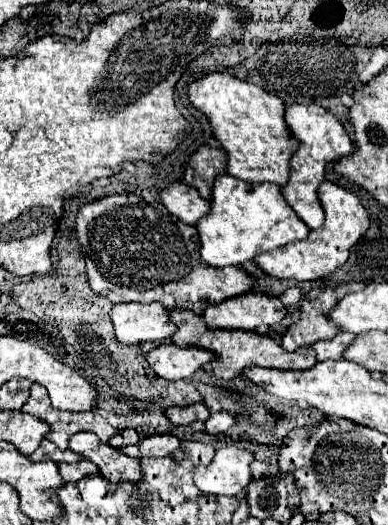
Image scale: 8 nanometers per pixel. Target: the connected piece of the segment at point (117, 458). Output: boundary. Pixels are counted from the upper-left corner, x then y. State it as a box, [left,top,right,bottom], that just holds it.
[68,432,140,482]

